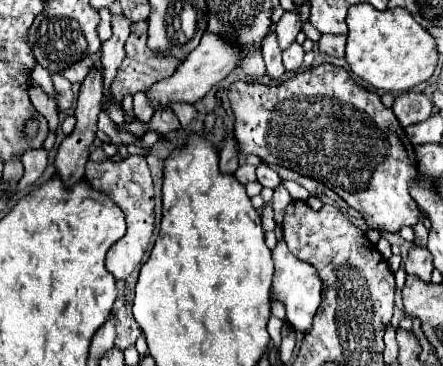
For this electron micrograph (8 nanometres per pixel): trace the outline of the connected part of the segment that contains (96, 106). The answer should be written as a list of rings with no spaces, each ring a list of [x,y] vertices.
[[[94,62],[92,70],[88,72],[86,80],[82,82],[80,86],[80,94],[78,94],[78,102],[76,102],[76,128],[74,132],[64,138],[64,142],[60,144],[58,148],[58,154],[56,154],[56,174],[62,178],[62,182],[66,186],[72,186],[76,184],[80,178],[82,178],[82,166],[86,166],[88,162],[88,156],[90,156],[90,144],[94,142],[96,138],[96,122],[98,122],[98,114],[102,110],[102,80],[104,80],[104,72],[102,72],[102,64],[100,62]]]

